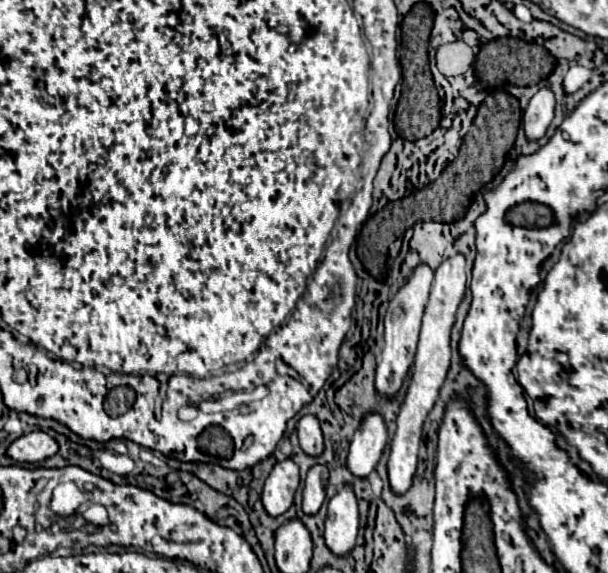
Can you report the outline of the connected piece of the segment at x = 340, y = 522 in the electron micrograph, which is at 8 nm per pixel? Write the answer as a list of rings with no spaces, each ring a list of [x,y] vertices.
[[[345,485],[327,507],[325,521],[325,543],[337,555],[345,557],[353,551],[359,533],[359,511],[357,499],[349,485]]]

